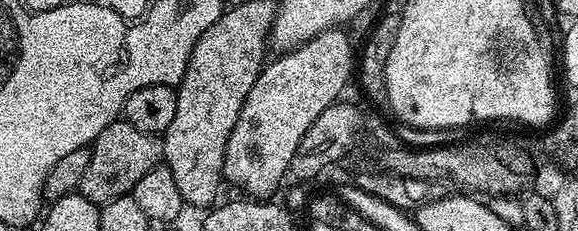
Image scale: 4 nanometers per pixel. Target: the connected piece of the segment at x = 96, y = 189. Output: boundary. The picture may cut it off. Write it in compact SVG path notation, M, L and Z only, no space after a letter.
M126 120L112 122L90 144L90 162L78 187L78 192L86 200L103 204L131 195L134 184L150 172L150 168L161 165L164 157L164 144L157 135L150 132L138 132L134 124Z

